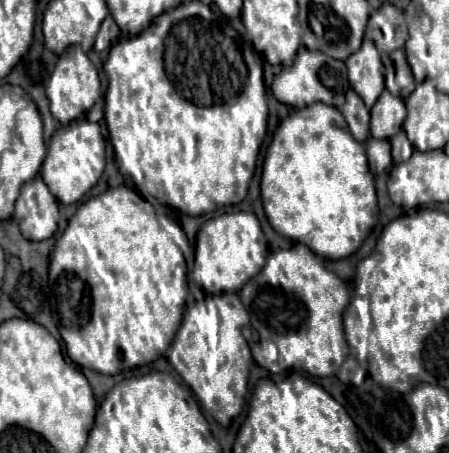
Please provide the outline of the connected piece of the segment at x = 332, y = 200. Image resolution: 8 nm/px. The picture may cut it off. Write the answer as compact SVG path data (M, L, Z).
M311 104L295 114L289 114L273 134L267 150L260 183L261 200L273 230L285 238L309 246L323 258L347 258L367 238L377 216L377 196L373 174L367 166L365 148L357 142L343 118L343 114L327 104Z

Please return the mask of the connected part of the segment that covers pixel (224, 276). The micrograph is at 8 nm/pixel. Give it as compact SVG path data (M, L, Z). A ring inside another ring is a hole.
M253 212L221 214L219 218L207 220L197 234L191 278L208 294L239 292L241 286L263 268L266 257L267 242Z

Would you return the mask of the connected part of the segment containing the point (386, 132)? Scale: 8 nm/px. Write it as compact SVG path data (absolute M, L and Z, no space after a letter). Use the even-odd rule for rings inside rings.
M387 90L379 96L379 102L371 108L371 136L373 138L391 138L395 136L405 120L405 102L399 96L389 94Z

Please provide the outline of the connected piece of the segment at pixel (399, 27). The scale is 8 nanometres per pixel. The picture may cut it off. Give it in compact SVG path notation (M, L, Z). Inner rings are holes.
M391 4L375 10L369 18L365 38L373 40L381 52L393 52L403 48L408 39L403 12Z

